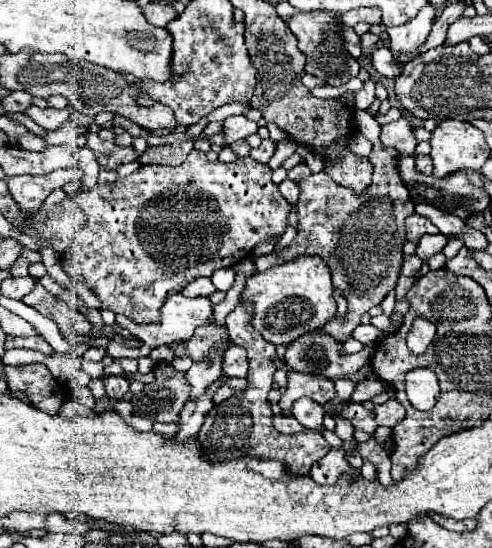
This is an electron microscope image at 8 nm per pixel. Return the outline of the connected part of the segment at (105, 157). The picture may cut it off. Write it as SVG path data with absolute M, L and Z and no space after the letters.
M96 132L88 134L88 148L94 150L96 160L106 170L116 170L124 162L132 162L138 158L134 146L118 146L114 140L102 140Z

